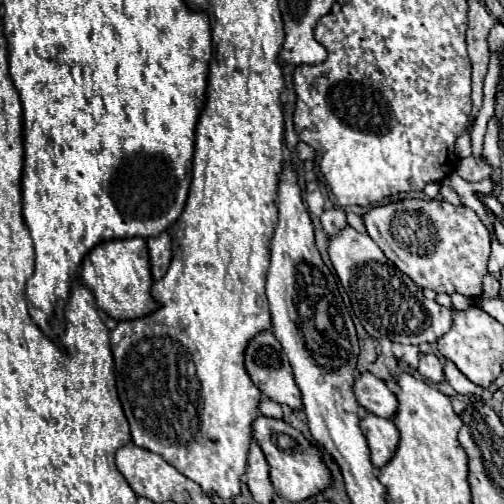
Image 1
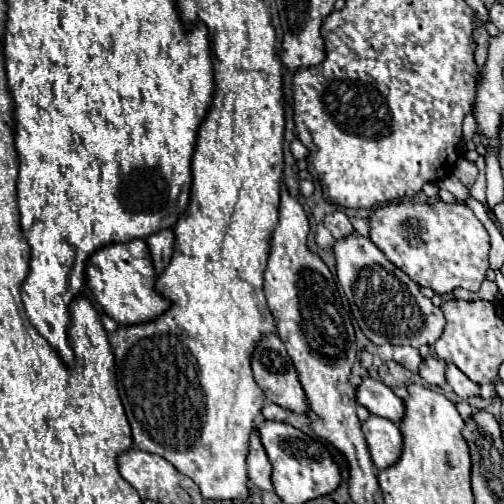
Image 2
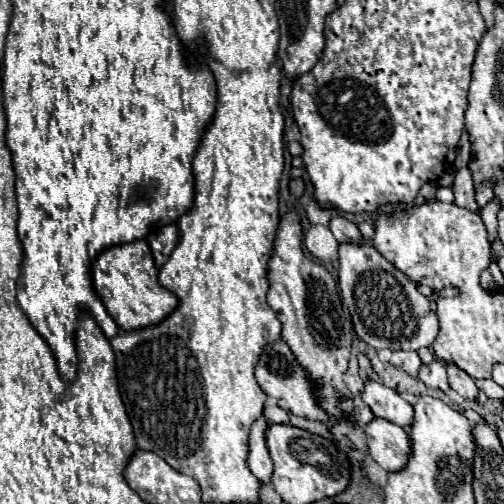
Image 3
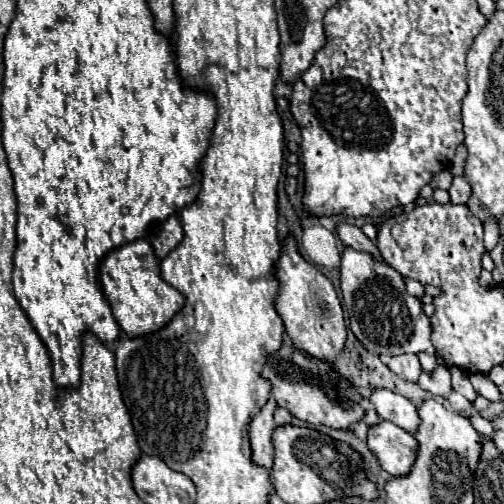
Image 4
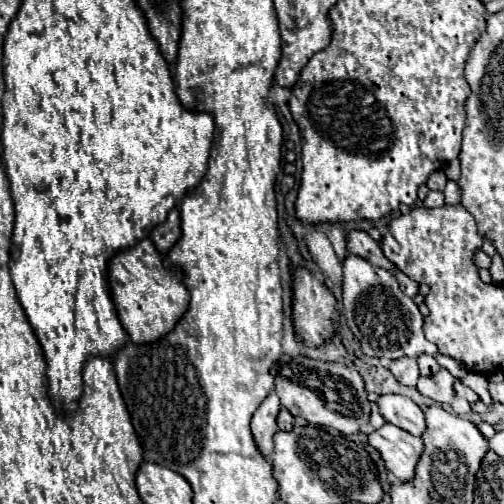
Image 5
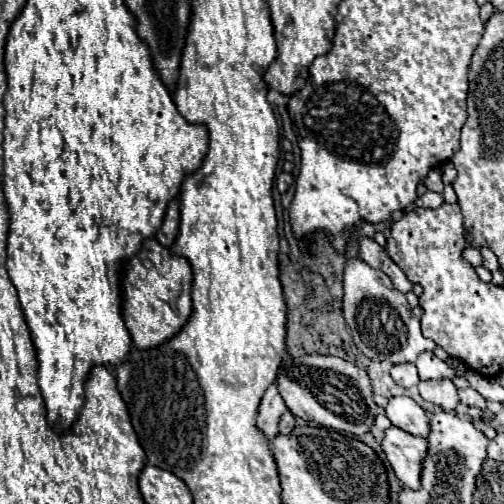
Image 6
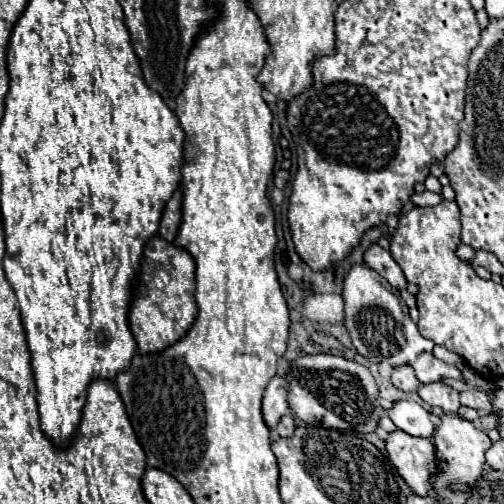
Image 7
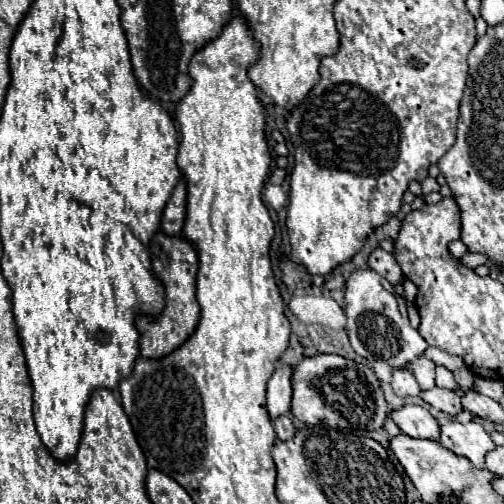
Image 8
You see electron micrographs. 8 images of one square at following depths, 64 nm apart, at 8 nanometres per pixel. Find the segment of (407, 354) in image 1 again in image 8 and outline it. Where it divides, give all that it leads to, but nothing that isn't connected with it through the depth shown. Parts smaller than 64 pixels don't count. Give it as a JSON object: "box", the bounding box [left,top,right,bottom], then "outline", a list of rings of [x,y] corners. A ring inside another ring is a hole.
{"box":[392,368,420,398],"outline":[[[398,368],[392,374],[392,390],[396,396],[408,398],[408,396],[418,396],[420,394],[420,386],[414,378],[414,374],[406,368]]]}

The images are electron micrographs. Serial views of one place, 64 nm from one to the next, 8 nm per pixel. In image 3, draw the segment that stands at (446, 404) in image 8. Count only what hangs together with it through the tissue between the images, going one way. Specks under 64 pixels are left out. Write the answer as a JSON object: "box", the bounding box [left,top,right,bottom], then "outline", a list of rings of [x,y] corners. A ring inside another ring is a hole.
{"box":[418,360,450,392],"outline":[[[434,360],[430,366],[422,364],[418,378],[420,378],[428,388],[442,390],[442,392],[448,392],[448,390],[450,390],[450,386],[448,386],[448,376],[446,376],[446,364],[444,364],[442,360]]]}

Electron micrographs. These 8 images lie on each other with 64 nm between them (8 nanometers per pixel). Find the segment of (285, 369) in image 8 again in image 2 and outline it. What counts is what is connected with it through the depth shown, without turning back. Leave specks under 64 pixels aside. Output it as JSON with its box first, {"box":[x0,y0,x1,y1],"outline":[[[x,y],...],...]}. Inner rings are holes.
{"box":[248,430,272,490],"outline":[[[252,430],[250,434],[250,454],[248,454],[248,474],[250,474],[250,482],[254,488],[260,490],[270,490],[272,482],[270,482],[270,474],[272,474],[272,464],[266,456],[266,450],[260,442],[258,430]]]}

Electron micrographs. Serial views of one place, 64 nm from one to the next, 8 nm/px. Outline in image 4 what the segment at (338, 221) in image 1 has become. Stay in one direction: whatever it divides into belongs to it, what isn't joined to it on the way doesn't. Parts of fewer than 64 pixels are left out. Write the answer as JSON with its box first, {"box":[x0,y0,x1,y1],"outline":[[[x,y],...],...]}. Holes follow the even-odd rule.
{"box":[336,224,382,260],"outline":[[[338,224],[336,232],[338,232],[340,240],[344,242],[344,246],[356,248],[356,252],[376,252],[376,260],[382,260],[376,244],[360,228],[350,226],[350,224]]]}

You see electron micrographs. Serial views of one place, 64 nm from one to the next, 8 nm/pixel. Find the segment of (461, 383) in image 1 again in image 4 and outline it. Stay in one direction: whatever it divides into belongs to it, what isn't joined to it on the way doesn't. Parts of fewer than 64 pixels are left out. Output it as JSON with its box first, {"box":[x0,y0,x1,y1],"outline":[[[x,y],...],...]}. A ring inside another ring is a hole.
{"box":[450,368,478,402],"outline":[[[452,368],[450,372],[452,372],[452,388],[454,388],[458,394],[466,396],[470,402],[474,402],[478,394],[476,394],[476,390],[472,388],[472,384],[468,382],[468,374],[466,374],[464,370],[460,370],[460,368]]]}

